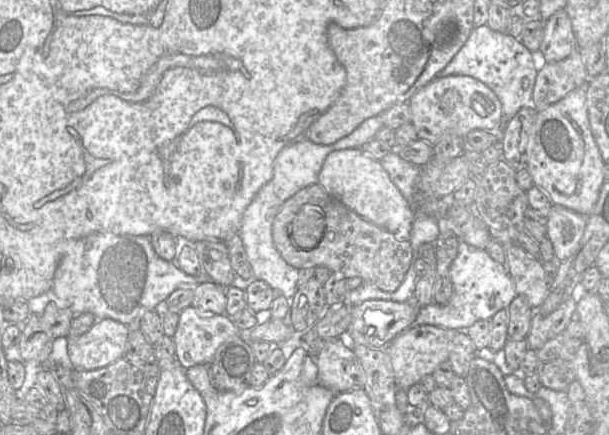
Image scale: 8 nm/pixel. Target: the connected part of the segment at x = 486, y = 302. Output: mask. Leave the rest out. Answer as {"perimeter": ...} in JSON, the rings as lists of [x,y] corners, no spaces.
{"perimeter":[[[460,241],[458,254],[450,267],[453,295],[444,306],[431,303],[419,307],[413,325],[431,325],[444,329],[468,329],[477,321],[490,321],[499,311],[507,310],[518,296],[511,276],[485,249]]]}

